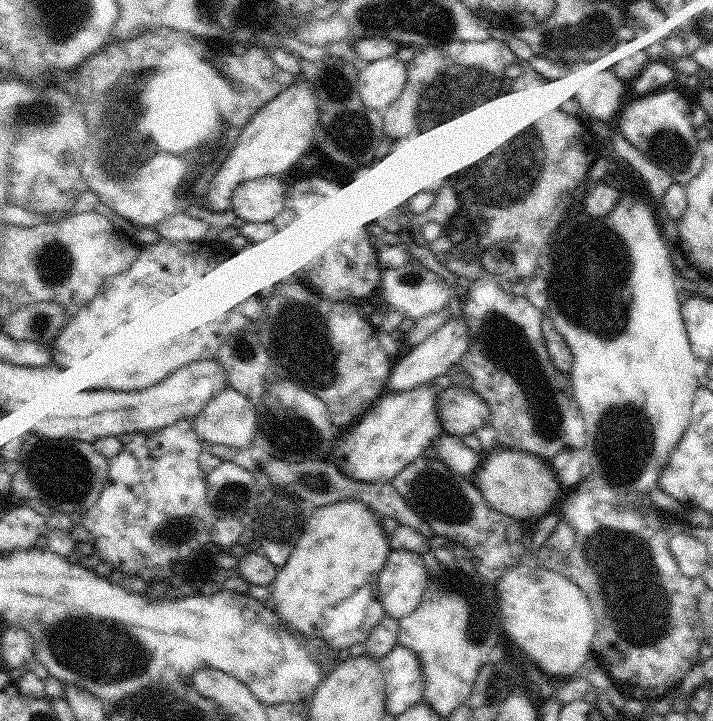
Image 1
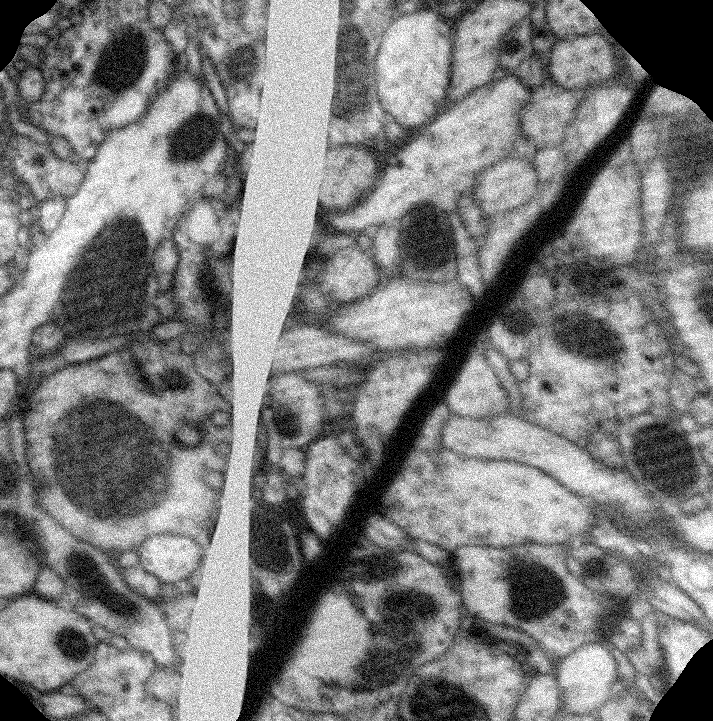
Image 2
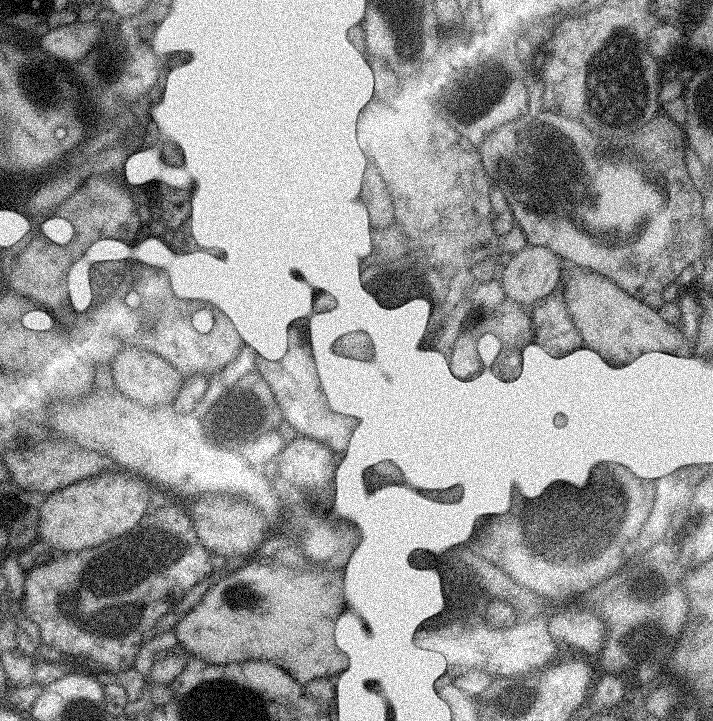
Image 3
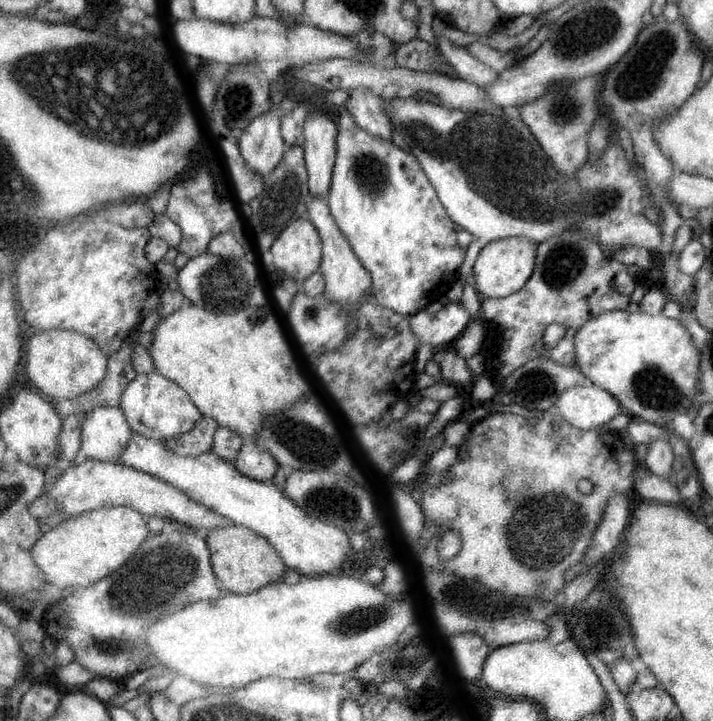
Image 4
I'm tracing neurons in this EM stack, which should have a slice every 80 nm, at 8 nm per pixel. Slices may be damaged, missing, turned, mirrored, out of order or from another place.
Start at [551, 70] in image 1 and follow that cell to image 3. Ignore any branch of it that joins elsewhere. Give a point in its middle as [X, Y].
[583, 630]

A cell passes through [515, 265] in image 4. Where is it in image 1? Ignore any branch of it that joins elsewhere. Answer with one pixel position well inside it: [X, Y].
[259, 200]

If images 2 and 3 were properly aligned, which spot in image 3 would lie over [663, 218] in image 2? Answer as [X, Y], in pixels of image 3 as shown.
[68, 169]

